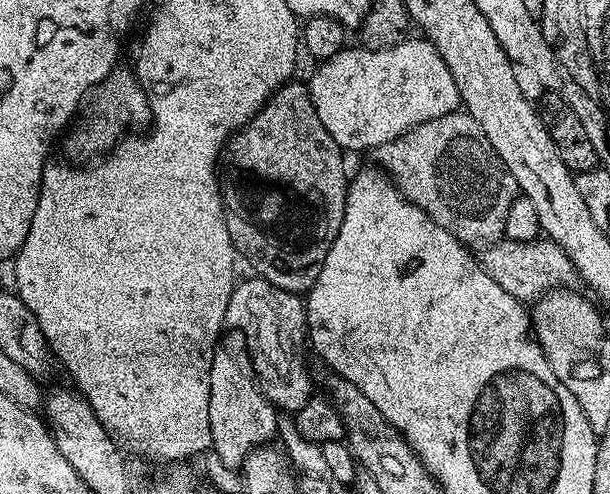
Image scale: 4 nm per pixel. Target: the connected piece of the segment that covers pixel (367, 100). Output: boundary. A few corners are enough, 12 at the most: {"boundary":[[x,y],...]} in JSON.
{"boundary":[[422,36],[340,48],[311,103],[344,152],[460,109]]}

